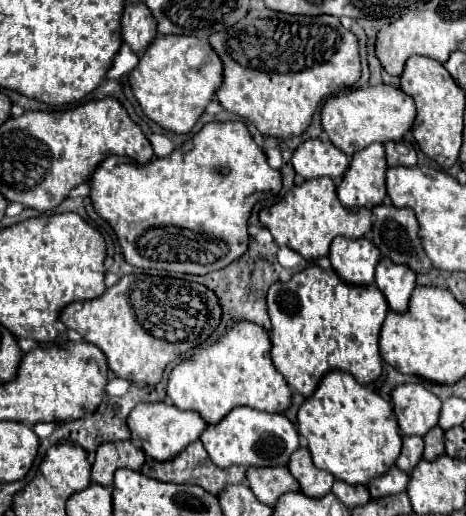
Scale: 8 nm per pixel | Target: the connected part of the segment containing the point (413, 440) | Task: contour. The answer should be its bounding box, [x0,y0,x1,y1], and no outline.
[398,437,424,473]

